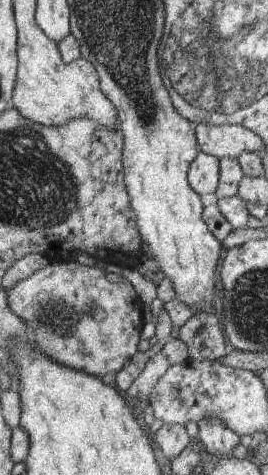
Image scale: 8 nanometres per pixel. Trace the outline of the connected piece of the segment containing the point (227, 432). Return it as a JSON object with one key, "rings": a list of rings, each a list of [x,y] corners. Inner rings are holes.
{"rings":[[[206,416],[201,421],[198,437],[204,448],[215,456],[230,456],[232,449],[240,443],[240,435],[218,416]]]}

